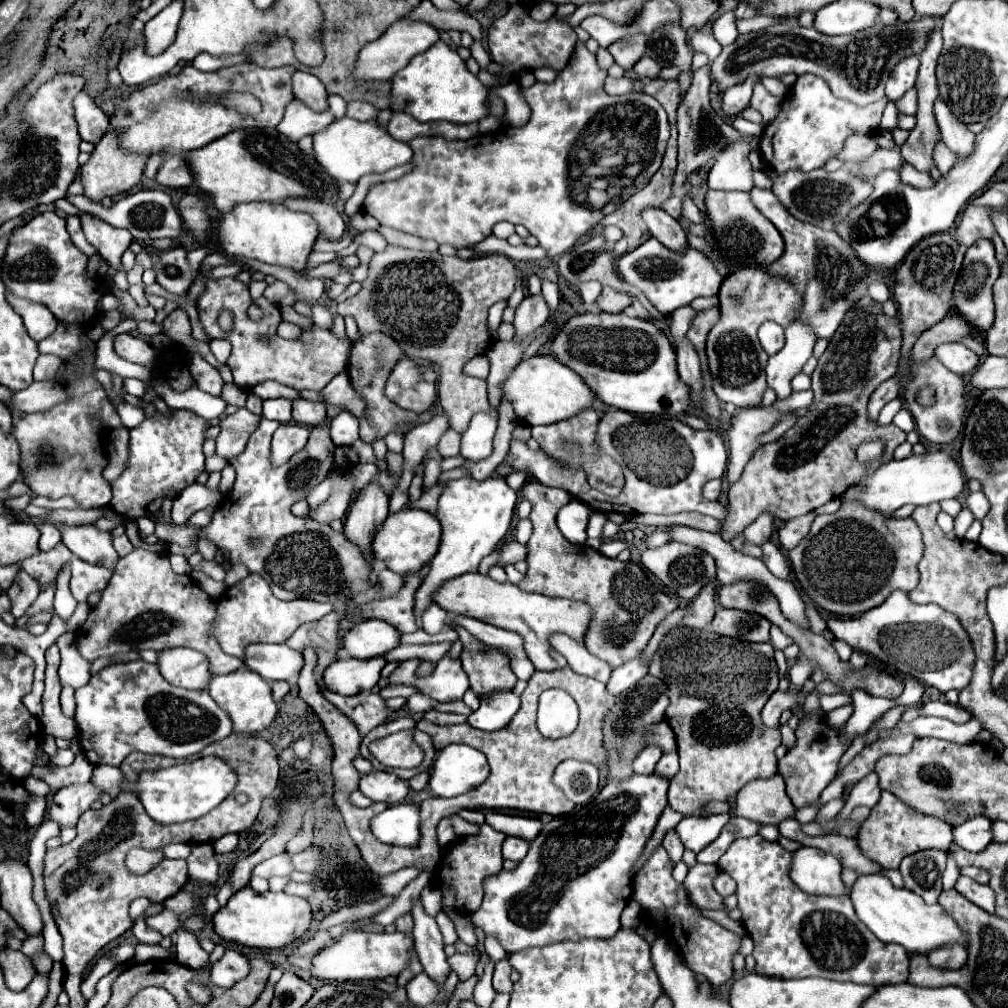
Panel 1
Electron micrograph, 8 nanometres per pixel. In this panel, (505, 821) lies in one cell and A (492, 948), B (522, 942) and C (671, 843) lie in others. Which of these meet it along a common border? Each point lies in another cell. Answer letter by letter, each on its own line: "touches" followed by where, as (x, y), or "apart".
A: apart
B: touches (539, 831)
C: apart

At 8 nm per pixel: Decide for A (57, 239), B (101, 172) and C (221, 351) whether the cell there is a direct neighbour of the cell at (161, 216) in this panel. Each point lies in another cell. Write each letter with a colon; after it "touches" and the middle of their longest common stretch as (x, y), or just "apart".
A: apart
B: touches (90, 199)
C: apart

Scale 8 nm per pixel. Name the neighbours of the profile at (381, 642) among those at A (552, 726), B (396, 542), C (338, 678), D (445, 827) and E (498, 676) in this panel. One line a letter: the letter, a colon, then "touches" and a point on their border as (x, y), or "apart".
A: apart
B: apart
C: touches (366, 659)
D: apart
E: apart

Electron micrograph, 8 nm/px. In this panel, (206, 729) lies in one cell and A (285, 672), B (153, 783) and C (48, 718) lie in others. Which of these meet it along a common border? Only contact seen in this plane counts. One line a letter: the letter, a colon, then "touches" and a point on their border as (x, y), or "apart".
A: apart
B: touches (190, 758)
C: touches (76, 725)

